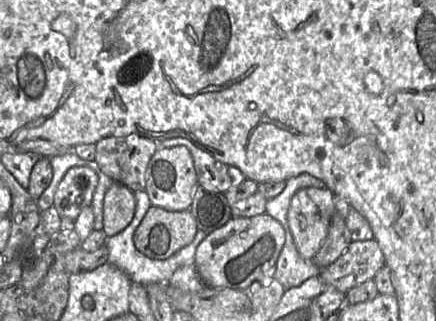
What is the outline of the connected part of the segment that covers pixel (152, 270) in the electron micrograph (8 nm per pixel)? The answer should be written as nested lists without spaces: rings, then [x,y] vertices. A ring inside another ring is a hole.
[[[145,189],[135,191],[134,196],[136,207],[132,221],[124,230],[118,234],[107,237],[105,242],[105,246],[108,249],[108,262],[124,271],[128,275],[131,282],[140,283],[144,286],[147,286],[151,283],[165,284],[179,267],[195,264],[196,249],[208,234],[203,230],[197,230],[196,235],[190,244],[179,249],[177,252],[166,259],[152,259],[145,256],[135,247],[133,236],[136,228],[139,226],[152,204]]]

